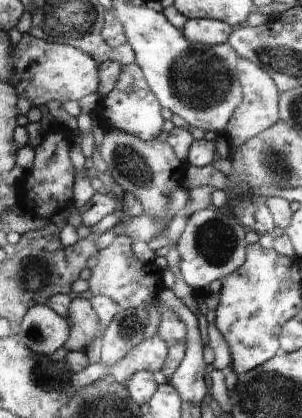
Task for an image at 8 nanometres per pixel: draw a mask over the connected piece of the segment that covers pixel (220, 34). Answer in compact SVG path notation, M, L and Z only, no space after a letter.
M188 19L181 30L190 42L214 46L228 42L233 27L214 19Z

